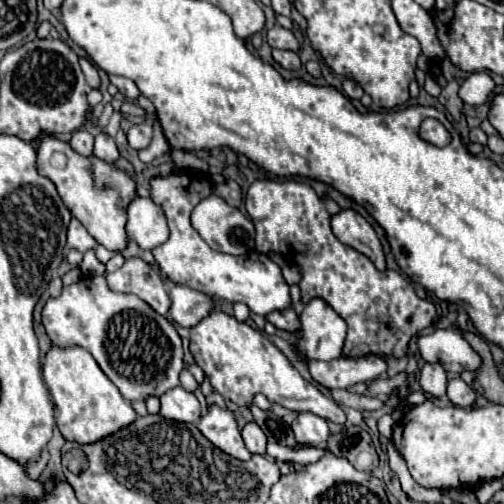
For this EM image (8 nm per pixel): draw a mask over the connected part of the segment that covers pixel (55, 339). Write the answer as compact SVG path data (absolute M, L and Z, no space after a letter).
M82 276L80 282L64 286L58 298L48 298L42 310L42 324L54 346L86 348L104 374L116 384L120 394L132 400L146 400L148 396L162 396L166 390L178 386L178 374L184 368L182 340L166 316L156 314L146 302L134 294L116 294L108 288L104 276Z

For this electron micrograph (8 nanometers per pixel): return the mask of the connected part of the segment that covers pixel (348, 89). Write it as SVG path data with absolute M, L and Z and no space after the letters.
M344 80L342 82L342 88L344 88L344 94L348 98L362 98L362 94L364 94L362 86L358 82L354 82L354 80Z

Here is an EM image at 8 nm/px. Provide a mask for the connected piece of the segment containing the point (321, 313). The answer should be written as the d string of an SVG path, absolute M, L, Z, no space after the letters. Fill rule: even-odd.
M314 298L300 314L300 328L296 330L296 358L302 364L310 360L334 360L340 358L346 338L344 320L334 310Z

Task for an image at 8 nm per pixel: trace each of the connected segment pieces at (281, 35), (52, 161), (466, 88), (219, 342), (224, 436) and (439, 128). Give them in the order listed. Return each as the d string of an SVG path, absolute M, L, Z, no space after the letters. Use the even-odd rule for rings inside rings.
M274 26L272 30L268 30L268 44L272 46L272 48L282 48L282 50L294 50L294 52L298 52L300 50L300 44L298 44L298 40L294 38L294 34L290 32L290 30L286 30L286 28L282 28L282 26Z
M46 132L38 134L32 144L38 154L38 172L54 182L54 186L56 186L62 202L68 206L68 210L84 224L84 228L96 238L98 244L102 244L114 252L124 250L126 240L128 240L126 230L124 230L126 206L136 196L134 180L126 172L116 170L114 164L106 164L102 160L98 160L98 170L102 170L102 174L96 174L92 158L84 158L84 156L76 154L70 148L70 144L54 138L52 134L46 134Z
M474 72L464 80L464 84L460 88L460 98L470 106L480 106L480 104L488 102L494 88L496 88L496 84L486 72Z
M212 310L206 318L200 320L200 324L190 328L190 352L196 364L210 378L214 390L238 406L248 408L252 406L256 394L264 394L272 404L280 404L294 412L310 410L312 414L318 414L326 420L346 422L344 412L316 386L306 382L268 338L264 340L258 330L238 322L234 316L222 310Z
M210 406L210 410L200 418L198 430L222 452L238 458L248 460L252 454L246 450L244 440L240 436L240 428L236 422L236 414L228 408Z
M434 118L425 119L420 125L420 134L424 140L428 140L434 146L448 146L452 136L450 132Z

